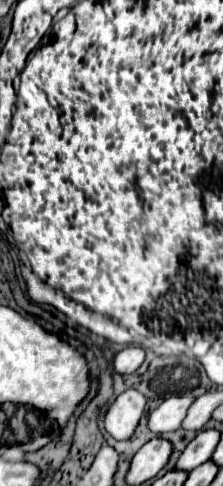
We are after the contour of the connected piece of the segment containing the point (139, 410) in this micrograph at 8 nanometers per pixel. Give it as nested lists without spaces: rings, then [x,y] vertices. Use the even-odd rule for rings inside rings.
[[[135,388],[125,390],[109,404],[107,416],[105,416],[105,430],[115,440],[129,440],[135,434],[135,428],[145,412],[147,400],[141,392]]]

